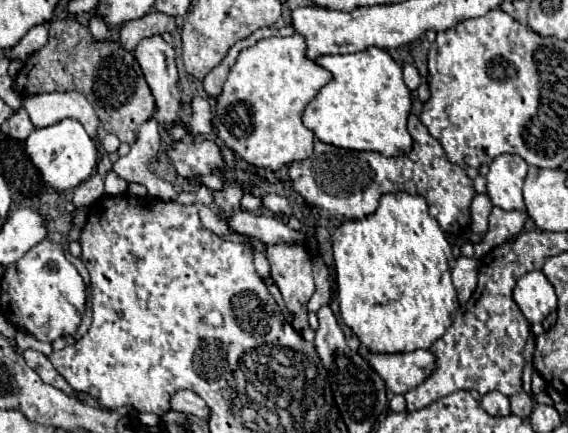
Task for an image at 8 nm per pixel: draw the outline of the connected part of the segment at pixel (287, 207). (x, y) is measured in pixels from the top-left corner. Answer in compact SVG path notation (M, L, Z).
M276 194L262 196L262 204L264 204L266 208L270 208L272 212L276 212L276 214L286 214L288 218L294 216L292 204L290 204L290 200L288 200L286 196L276 196Z

